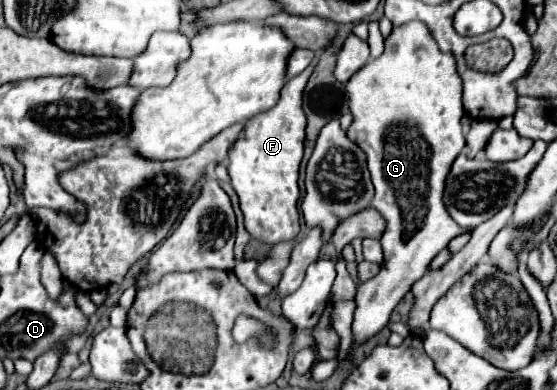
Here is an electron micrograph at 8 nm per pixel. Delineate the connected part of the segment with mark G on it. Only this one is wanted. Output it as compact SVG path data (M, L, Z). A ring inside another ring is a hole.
M416 21L394 27L384 43L384 53L368 61L346 83L354 117L346 135L368 157L368 169L376 187L372 205L386 221L384 235L380 237L384 251L380 273L360 283L354 297L356 311L350 349L358 349L378 335L394 307L412 289L412 283L428 271L430 261L454 237L474 230L458 227L442 203L446 175L466 145L460 125L464 117L462 79L456 71L454 55L442 53L428 27Z

